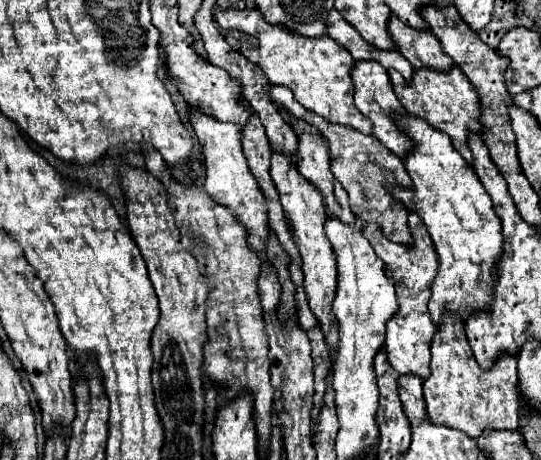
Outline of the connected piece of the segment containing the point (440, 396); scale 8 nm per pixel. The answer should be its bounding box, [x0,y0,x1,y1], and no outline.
[423,314,519,438]

